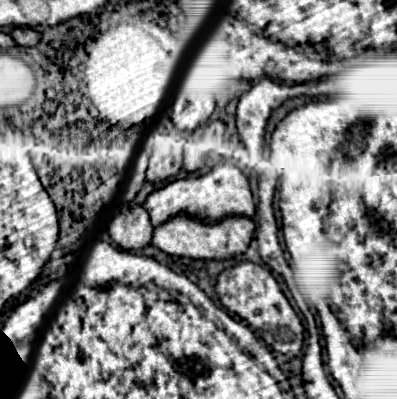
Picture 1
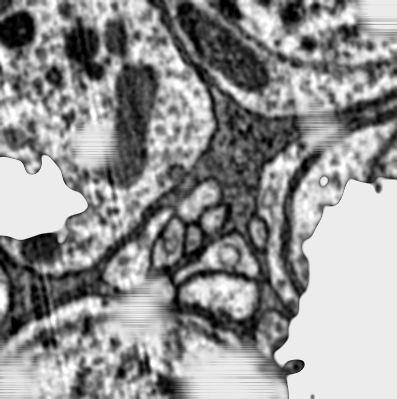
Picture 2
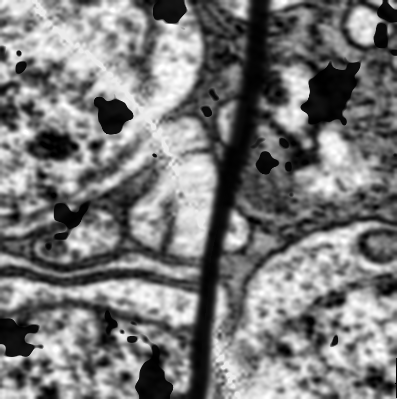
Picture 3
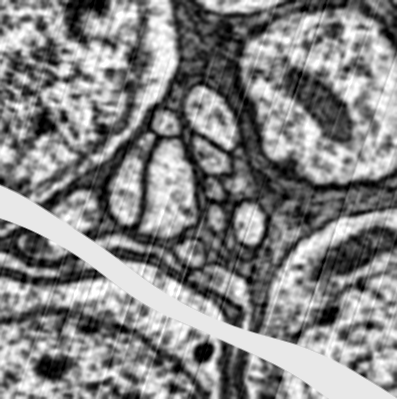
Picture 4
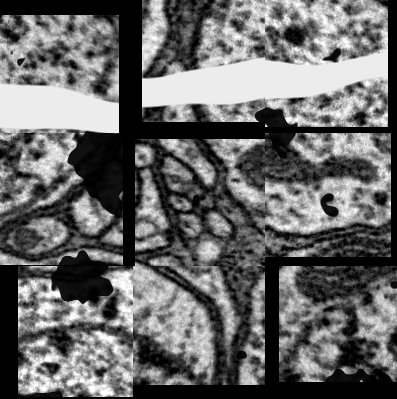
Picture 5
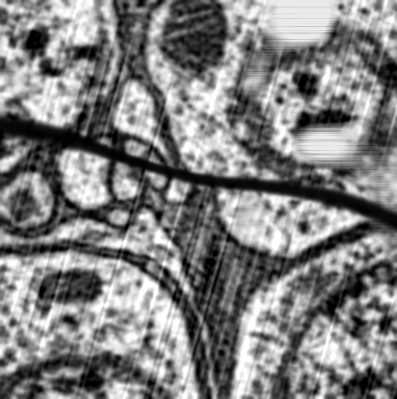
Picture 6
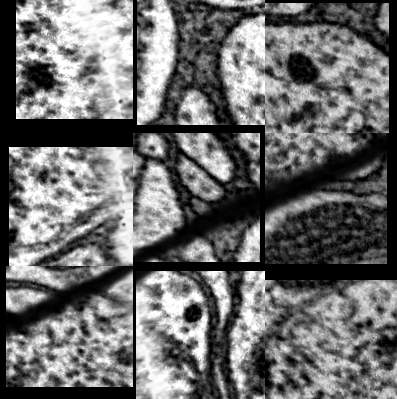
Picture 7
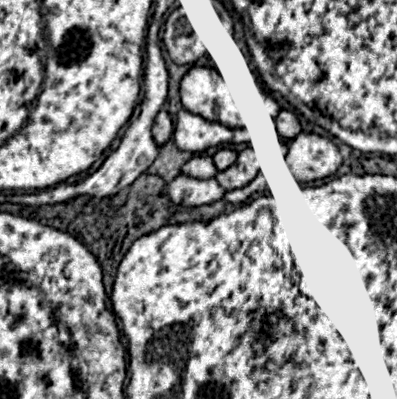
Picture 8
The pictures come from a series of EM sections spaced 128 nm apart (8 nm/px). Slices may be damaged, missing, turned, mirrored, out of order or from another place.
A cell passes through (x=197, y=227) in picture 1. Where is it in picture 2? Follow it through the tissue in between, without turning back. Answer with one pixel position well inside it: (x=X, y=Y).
(x=228, y=297)

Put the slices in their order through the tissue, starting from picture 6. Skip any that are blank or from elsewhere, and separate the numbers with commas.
6, 8, 2, 5, 7, 4, 3, 1

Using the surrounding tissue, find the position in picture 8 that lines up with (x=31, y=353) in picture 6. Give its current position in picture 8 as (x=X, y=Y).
(x=37, y=19)

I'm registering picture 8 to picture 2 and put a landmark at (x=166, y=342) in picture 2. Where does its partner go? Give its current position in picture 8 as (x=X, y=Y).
(x=303, y=85)

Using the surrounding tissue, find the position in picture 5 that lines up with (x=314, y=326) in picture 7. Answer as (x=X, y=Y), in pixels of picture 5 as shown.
(x=340, y=331)

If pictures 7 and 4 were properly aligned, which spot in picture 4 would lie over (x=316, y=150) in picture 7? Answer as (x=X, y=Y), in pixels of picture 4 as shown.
(x=322, y=118)

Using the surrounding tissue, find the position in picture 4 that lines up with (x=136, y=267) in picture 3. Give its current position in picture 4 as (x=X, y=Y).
(x=121, y=250)

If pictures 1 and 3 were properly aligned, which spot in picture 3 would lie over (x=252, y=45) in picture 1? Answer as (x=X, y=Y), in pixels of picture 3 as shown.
(x=285, y=318)

